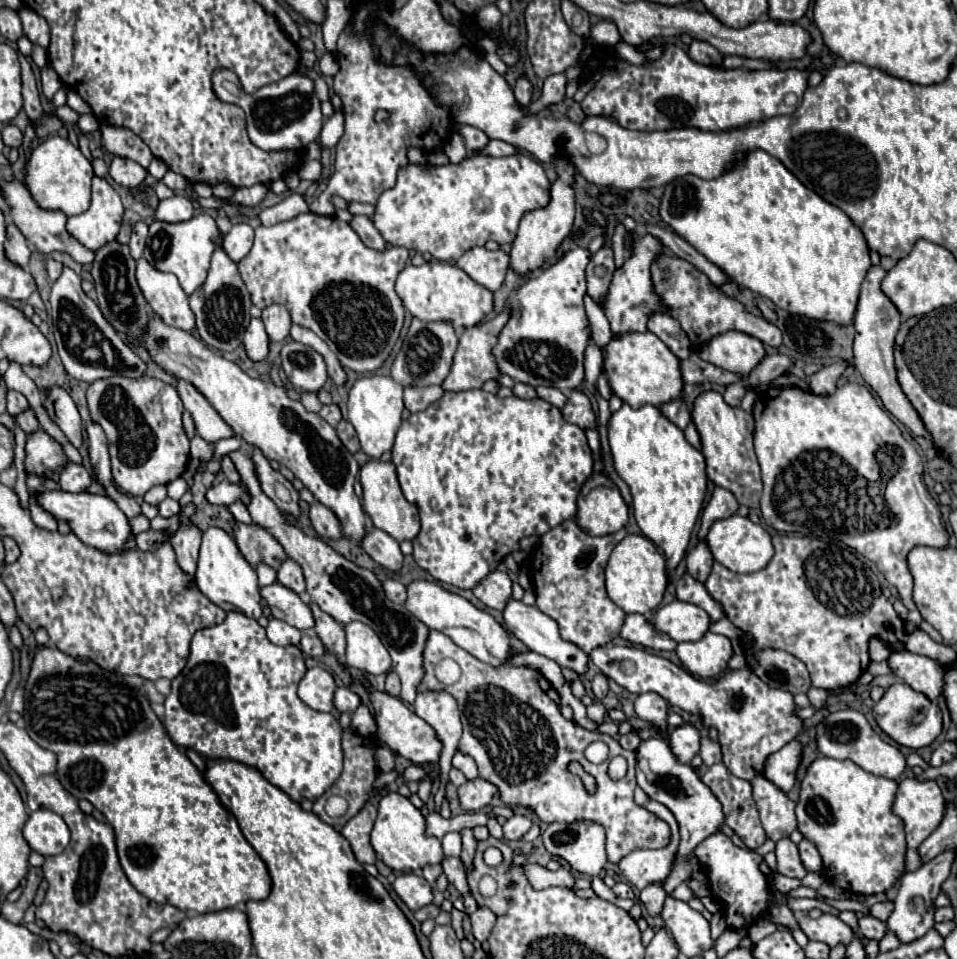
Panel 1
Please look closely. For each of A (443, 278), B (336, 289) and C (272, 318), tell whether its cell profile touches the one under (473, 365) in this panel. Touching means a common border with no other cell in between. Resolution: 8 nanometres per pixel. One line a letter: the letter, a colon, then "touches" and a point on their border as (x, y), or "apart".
A: touches (469, 327)
B: apart
C: apart

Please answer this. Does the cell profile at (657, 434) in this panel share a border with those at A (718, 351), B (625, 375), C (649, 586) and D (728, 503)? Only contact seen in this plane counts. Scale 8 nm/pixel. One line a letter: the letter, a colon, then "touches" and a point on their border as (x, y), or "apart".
A: apart
B: touches (641, 406)
C: touches (660, 552)
D: touches (699, 516)

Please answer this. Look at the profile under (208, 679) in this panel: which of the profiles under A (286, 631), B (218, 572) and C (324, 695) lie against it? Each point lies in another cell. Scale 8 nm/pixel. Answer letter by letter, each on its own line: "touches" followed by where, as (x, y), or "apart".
A: touches (276, 643)
B: touches (243, 614)
C: touches (305, 703)

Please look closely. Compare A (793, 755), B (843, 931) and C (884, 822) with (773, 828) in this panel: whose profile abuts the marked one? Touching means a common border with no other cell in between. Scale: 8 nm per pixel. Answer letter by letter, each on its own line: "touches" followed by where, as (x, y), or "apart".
A: touches (773, 784)
B: apart
C: touches (795, 815)

